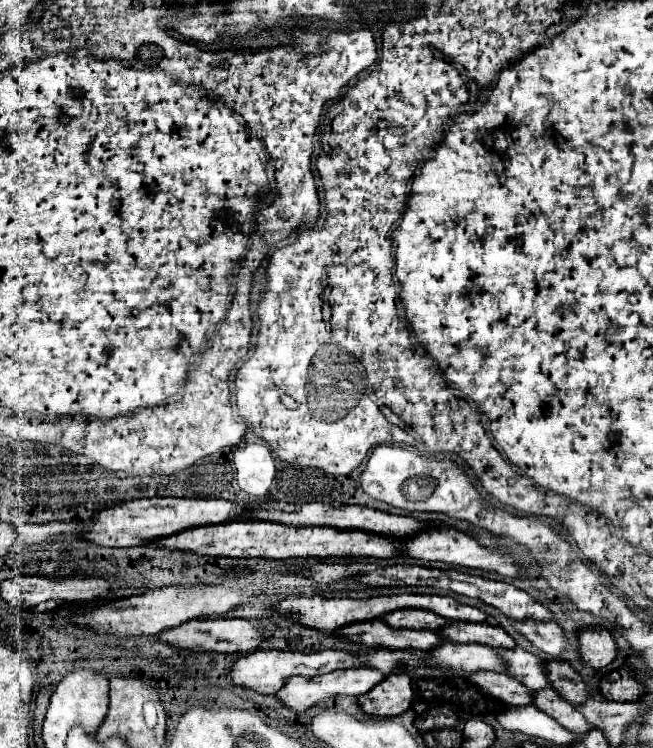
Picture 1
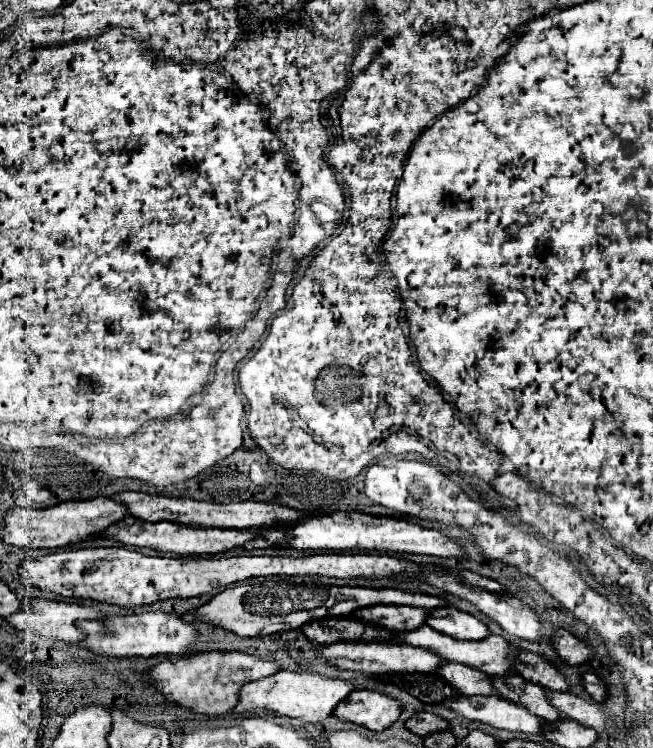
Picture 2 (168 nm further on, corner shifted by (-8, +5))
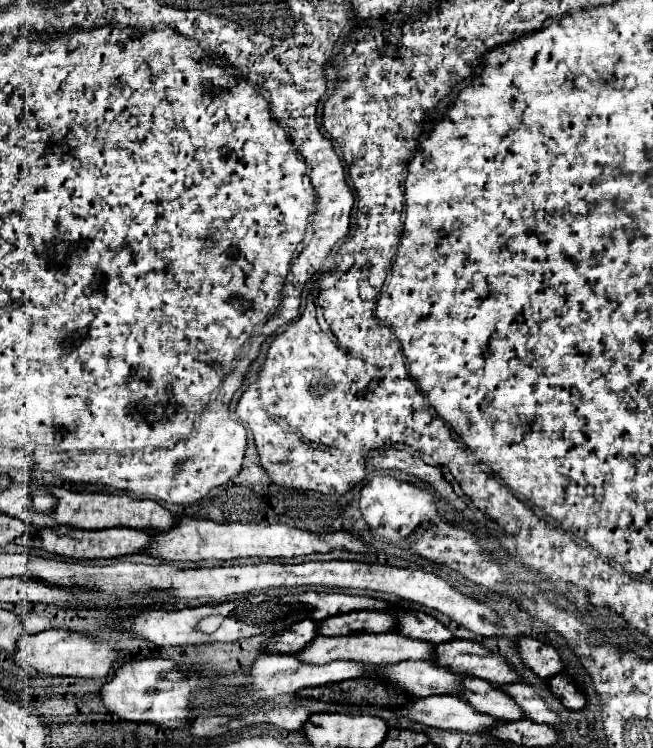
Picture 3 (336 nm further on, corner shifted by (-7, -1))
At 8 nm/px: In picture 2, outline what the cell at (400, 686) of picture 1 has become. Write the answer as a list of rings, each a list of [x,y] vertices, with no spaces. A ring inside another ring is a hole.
[[[355,690],[337,704],[333,716],[363,726],[373,732],[383,732],[401,714],[399,702],[391,696],[371,690]]]

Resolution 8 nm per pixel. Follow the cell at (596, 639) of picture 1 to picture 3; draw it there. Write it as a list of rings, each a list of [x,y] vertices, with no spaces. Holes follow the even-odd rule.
[[[520,638],[518,652],[528,668],[532,668],[540,678],[552,678],[564,670],[562,656],[556,648],[542,640]]]

